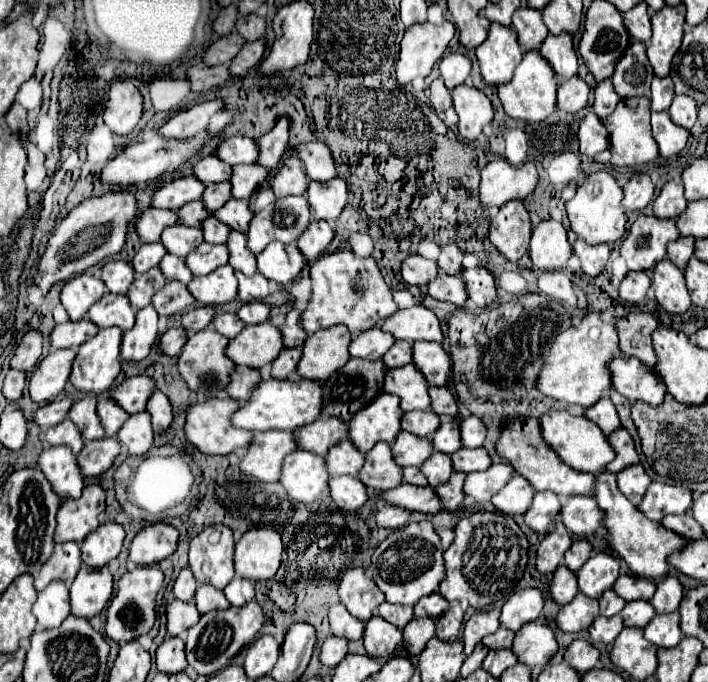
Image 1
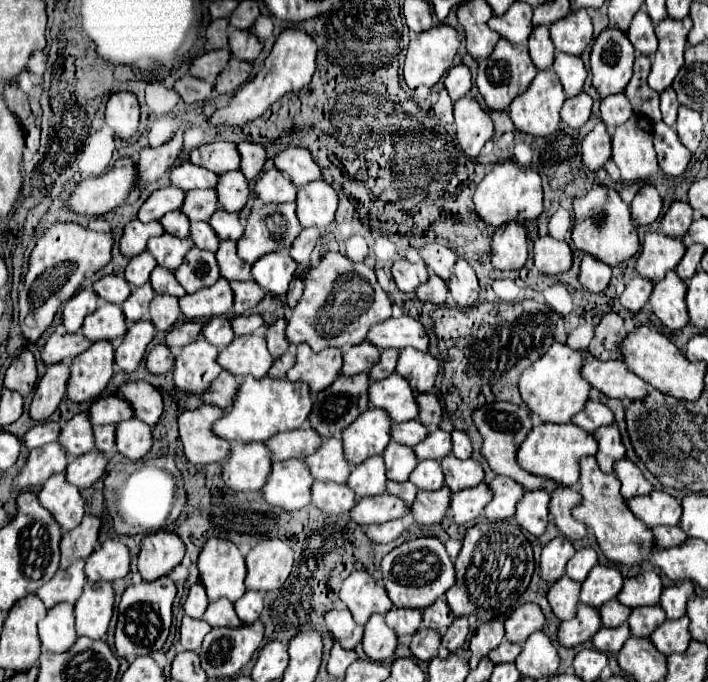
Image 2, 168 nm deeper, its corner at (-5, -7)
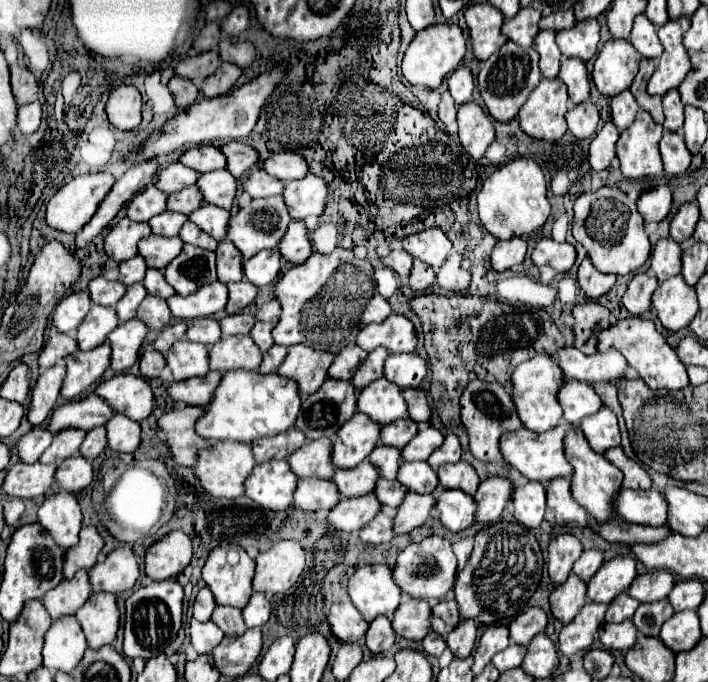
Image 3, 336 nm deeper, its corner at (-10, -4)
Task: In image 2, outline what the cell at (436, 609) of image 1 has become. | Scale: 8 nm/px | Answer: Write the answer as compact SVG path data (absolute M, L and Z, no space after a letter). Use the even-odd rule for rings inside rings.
M439 598L435 604L431 604L429 608L423 610L423 626L433 628L441 634L445 634L445 630L449 628L449 624L453 620L455 620L455 616L443 598Z

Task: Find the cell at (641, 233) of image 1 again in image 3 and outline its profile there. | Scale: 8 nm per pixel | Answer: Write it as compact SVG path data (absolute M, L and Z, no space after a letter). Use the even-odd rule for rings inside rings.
M670 237L660 239L654 245L654 251L650 257L650 267L656 273L660 283L668 277L678 275L682 269L682 247L680 247L680 243L672 241Z

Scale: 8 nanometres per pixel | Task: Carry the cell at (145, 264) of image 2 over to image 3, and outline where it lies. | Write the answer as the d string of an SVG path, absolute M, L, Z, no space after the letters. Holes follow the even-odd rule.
M136 255L124 263L120 263L120 281L124 285L134 285L134 283L142 283L144 275L146 275L146 261L144 257Z

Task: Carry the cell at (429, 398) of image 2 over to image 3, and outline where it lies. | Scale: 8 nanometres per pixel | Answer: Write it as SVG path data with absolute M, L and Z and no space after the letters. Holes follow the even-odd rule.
M404 389L404 397L406 397L406 403L408 403L408 413L414 421L418 423L426 423L430 421L430 403L428 403L428 397L422 389Z

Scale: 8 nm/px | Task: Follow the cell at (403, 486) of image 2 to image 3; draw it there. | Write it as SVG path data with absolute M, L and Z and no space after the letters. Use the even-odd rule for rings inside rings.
M378 479L378 499L384 503L384 505L390 505L390 507L398 507L402 501L404 501L404 495L408 493L408 489L398 483L398 481L388 481L388 479Z

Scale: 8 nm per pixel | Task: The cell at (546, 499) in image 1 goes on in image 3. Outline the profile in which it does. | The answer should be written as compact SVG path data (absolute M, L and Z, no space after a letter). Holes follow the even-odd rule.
M534 481L516 487L512 493L512 505L518 523L526 525L528 529L540 527L546 511L546 487Z

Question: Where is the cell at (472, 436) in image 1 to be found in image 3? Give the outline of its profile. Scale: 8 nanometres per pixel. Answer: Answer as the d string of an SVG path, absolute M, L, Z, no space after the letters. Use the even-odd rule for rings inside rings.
M448 433L446 439L444 439L444 445L440 449L436 449L436 453L430 455L428 463L434 469L438 469L444 463L456 463L456 461L460 461L460 455L462 455L462 445L460 445L458 437L454 433Z

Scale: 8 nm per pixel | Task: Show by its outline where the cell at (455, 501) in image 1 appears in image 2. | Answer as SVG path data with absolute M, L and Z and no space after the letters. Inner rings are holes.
M441 488L435 492L417 492L417 500L409 506L409 512L417 524L437 524L443 520L447 508L449 508L449 498L451 492L449 488Z

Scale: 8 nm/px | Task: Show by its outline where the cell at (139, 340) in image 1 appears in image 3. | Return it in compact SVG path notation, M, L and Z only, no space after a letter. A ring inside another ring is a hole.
M130 319L118 325L114 333L110 333L110 347L112 347L112 359L110 367L116 373L128 371L138 361L138 351L142 347L142 341L148 333L148 327L142 325L140 319Z

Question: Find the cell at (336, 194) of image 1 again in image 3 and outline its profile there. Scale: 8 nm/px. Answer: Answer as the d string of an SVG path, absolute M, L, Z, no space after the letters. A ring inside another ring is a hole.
M308 173L304 179L290 181L284 189L284 201L292 219L306 219L308 215L320 217L326 209L328 185L322 177Z

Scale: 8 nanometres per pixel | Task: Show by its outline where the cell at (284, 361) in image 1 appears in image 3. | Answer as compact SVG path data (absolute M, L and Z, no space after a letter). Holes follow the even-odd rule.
M274 345L274 347L270 349L270 353L264 355L264 361L262 361L262 365L260 365L260 373L274 373L274 371L284 363L286 355L288 355L288 347L284 347L284 345Z

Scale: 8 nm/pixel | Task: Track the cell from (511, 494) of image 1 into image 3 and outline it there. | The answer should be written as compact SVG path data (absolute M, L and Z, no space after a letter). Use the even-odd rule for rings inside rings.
M488 477L480 483L474 499L478 503L476 521L498 523L500 513L512 499L512 483L506 477Z

